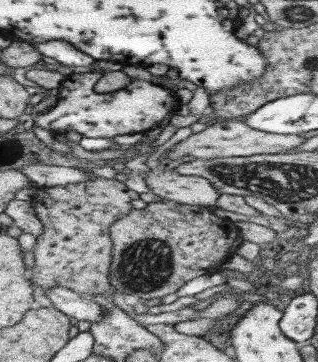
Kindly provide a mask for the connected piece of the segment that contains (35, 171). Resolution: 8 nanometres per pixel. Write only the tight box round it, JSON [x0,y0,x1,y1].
[22,162,96,187]

